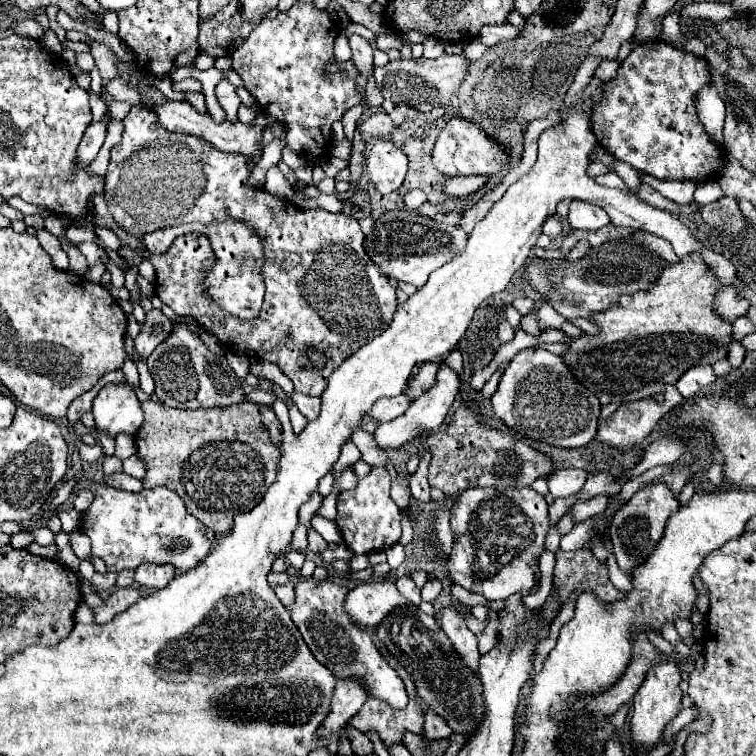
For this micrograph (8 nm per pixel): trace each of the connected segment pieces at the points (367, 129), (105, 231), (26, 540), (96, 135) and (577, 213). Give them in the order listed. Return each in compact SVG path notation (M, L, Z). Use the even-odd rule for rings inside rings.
M375 113L371 117L367 117L365 121L359 121L357 123L357 131L367 137L367 135L373 135L373 137L387 137L395 131L395 123L391 121L391 117L387 113Z
M93 225L93 229L95 229L95 233L105 241L105 245L107 247L111 247L113 251L117 251L117 247L119 247L119 237L109 229L109 227L103 227L103 225Z
M17 533L17 535L13 535L11 537L11 547L13 549L25 549L27 545L31 545L33 543L33 535L31 533Z
M103 121L91 123L91 125L87 127L85 137L81 139L81 143L79 143L79 147L77 147L75 165L85 167L85 165L89 165L89 163L97 157L101 145L103 145L103 141L105 141L105 131L107 131L107 125L105 125Z
M571 201L569 207L569 225L573 229L601 229L603 225L609 225L609 215L605 209L591 205L587 201Z

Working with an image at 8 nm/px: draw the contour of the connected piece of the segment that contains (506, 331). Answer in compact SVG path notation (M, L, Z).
M501 319L501 323L497 325L497 337L499 337L499 341L507 343L507 341L513 339L513 335L515 335L515 329L509 325L507 319Z

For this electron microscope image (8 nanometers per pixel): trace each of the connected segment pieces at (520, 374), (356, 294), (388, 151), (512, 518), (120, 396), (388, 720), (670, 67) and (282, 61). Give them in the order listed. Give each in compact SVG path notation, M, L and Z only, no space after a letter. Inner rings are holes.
M533 347L517 353L507 365L499 389L491 397L491 405L495 417L521 437L561 449L585 447L597 431L597 417L601 411L599 399L589 395L589 391L569 375L561 357Z
M135 105L131 107L129 115L123 119L123 137L121 137L121 143L117 143L113 149L111 149L111 161L109 161L109 169L107 169L107 175L105 175L105 201L109 205L109 213L115 221L117 227L121 227L123 231L127 231L129 235L135 235L139 239L143 239L143 235L155 231L155 229L161 229L161 221L175 221L175 223L193 223L193 221L199 221L203 225L211 225L213 221L229 221L229 219L237 219L237 221L243 221L247 223L259 237L261 237L261 243L263 243L263 255L265 255L265 263L261 267L261 273L263 273L263 281L265 281L265 287L267 287L267 293L265 293L265 303L263 303L263 309L259 313L257 319L251 319L251 321L241 321L241 319L233 319L231 315L225 315L225 311L221 311L221 307L217 307L215 302L207 295L203 287L203 279L207 269L215 262L215 256L210 246L208 238L204 235L183 235L183 237L177 237L173 247L165 253L165 255L151 255L143 249L133 249L125 243L121 243L119 247L119 255L129 263L129 265L139 265L143 259L149 259L156 270L156 281L155 281L155 295L165 303L169 305L177 315L183 315L183 317L193 317L203 329L207 329L209 333L213 333L221 343L229 345L233 351L239 351L251 359L265 359L265 361L271 361L275 363L293 383L295 383L295 391L299 393L305 393L305 395L321 395L327 387L327 379L329 375L333 373L347 357L350 357L352 353L355 353L359 347L363 347L369 339L377 337L387 325L389 325L389 319L393 317L393 311L397 309L397 295L395 295L395 287L391 285L389 279L385 279L377 267L373 267L373 263L369 263L369 257L365 257L365 249L361 247L361 241L363 241L363 231L359 227L359 223L353 219L353 217L347 217L343 213L339 215L333 215L333 213L327 213L323 209L299 209L297 205L291 205L289 201L283 201L271 193L267 193L265 189L257 189L249 183L249 175L251 175L251 159L245 157L245 155L237 155L237 153L221 153L217 151L211 143L207 141L201 141L197 137L187 137L187 135L181 135L181 133L173 133L173 131L167 131L165 127L161 127L159 119L157 119L157 113L147 109L147 107L141 107L141 105ZM315 347L319 349L327 357L327 365L325 369L315 369L309 359L305 357L307 351Z
M377 139L365 161L369 181L379 193L393 193L407 175L407 155L391 139Z
M475 487L461 491L451 507L451 531L453 549L447 559L449 575L455 585L467 591L479 593L485 599L507 599L513 593L531 591L539 581L539 557L545 551L545 535L549 531L547 503L543 495L529 487L507 487L499 491L497 487Z
M127 383L109 385L93 401L91 409L95 417L95 429L107 431L111 437L119 433L135 435L143 423L143 411L139 399Z
M369 697L349 725L363 733L375 729L381 741L389 747L391 743L401 743L405 731L417 735L423 733L423 709L417 703L409 703L405 709L393 711L387 703L381 703L381 699Z
M655 41L635 47L631 55L621 63L617 77L603 83L603 97L593 107L591 127L599 145L637 171L663 181L717 181L725 169L727 157L723 157L725 151L721 151L721 147L717 147L717 143L705 133L703 123L697 119L697 111L693 107L693 97L705 83L709 83L705 59L685 51L673 51L673 47L665 47L663 43Z
M297 3L289 11L281 11L275 19L263 19L245 39L245 43L233 53L233 71L237 71L245 83L245 89L257 99L261 109L283 123L287 131L287 145L303 153L309 161L319 161L325 157L327 147L331 145L331 125L341 119L341 115L359 103L363 97L357 91L357 75L359 71L351 61L335 61L333 57L333 41L339 35L337 23L327 11L317 9L313 3Z

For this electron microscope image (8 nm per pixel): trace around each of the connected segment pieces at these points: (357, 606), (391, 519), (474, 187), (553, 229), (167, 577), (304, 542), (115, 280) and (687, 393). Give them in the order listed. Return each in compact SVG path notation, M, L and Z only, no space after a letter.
M373 579L369 583L359 583L345 597L345 611L349 619L361 627L375 627L381 623L381 617L389 615L393 607L401 607L401 603L409 603L395 587L395 583L387 579Z
M373 467L371 473L359 479L355 491L341 491L337 503L337 525L341 529L345 545L355 555L367 555L373 551L385 551L401 537L401 509L389 495L391 477L385 467Z
M467 175L467 177L447 177L447 181L443 183L441 191L449 197L455 199L467 199L473 193L481 191L487 185L487 177L479 177L479 175Z
M549 217L547 221L545 221L545 225L543 225L543 233L545 235L549 235L551 239L557 239L557 237L561 237L561 223L559 223L559 219L557 217Z
M143 563L135 569L135 583L145 589L161 589L175 577L175 567Z
M301 524L297 526L293 533L291 549L304 551L308 547L307 528Z
M109 258L108 263L106 269L111 273L111 284L117 288L124 287L125 275L123 271L115 265L111 258Z
M695 365L689 371L685 371L675 385L677 385L679 393L689 401L689 399L693 399L699 393L709 391L713 387L715 379L717 377L715 377L711 365Z

